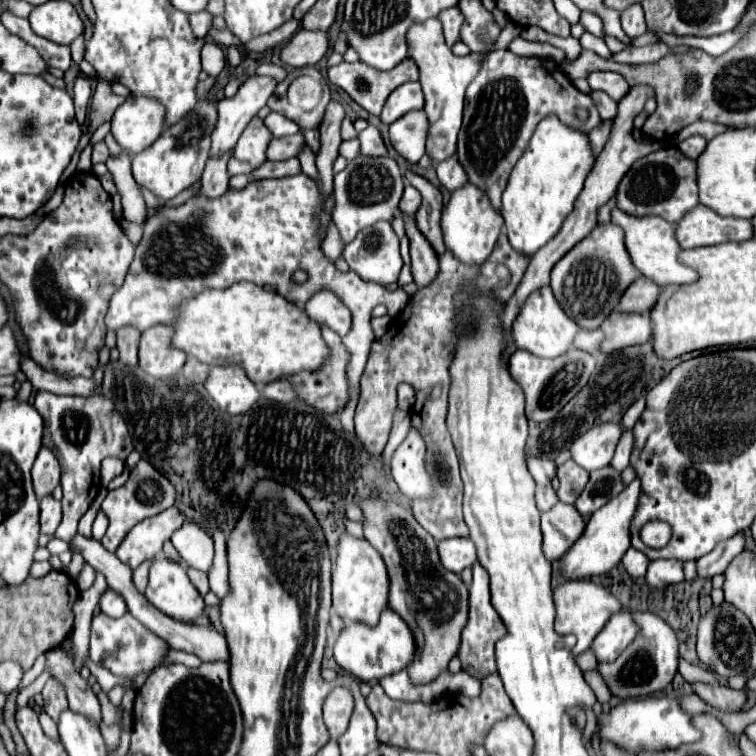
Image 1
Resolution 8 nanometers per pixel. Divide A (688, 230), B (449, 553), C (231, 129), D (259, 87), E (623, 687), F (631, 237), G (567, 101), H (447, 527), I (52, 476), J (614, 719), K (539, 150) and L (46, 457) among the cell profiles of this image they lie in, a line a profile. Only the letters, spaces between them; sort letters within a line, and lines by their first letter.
A
B
C D
E
F
G
H
I L
J
K

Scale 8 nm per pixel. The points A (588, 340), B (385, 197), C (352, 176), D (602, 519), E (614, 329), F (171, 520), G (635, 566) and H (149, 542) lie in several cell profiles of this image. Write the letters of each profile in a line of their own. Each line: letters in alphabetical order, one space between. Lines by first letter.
A
B C
D
E
F H
G

